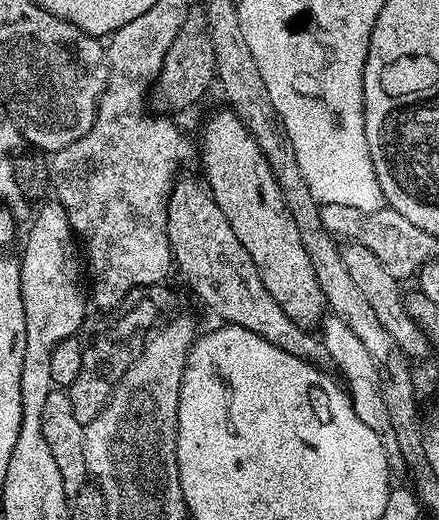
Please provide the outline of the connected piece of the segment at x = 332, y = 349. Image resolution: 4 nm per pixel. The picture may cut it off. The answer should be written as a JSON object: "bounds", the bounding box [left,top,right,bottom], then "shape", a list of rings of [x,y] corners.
{"bounds":[320,314,404,471],"shape":[[[327,314],[320,325],[320,333],[326,351],[330,353],[332,365],[339,369],[339,376],[343,379],[345,388],[349,393],[351,405],[354,407],[358,419],[370,427],[382,439],[382,447],[388,456],[389,470],[398,471],[404,469],[402,451],[398,451],[398,439],[395,439],[393,427],[390,424],[390,415],[387,414],[386,403],[381,396],[381,385],[378,379],[377,367],[367,354],[366,347],[359,342],[358,335],[350,329],[341,317],[336,314]]]}

